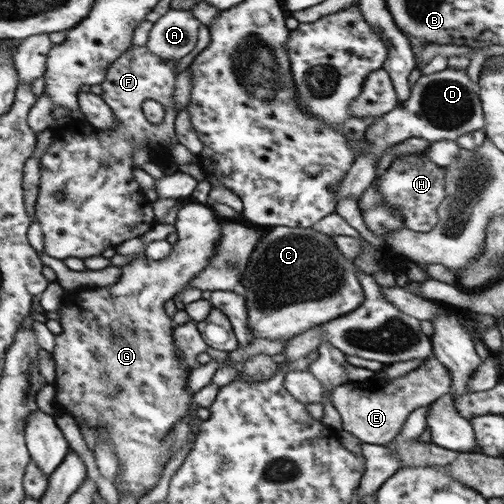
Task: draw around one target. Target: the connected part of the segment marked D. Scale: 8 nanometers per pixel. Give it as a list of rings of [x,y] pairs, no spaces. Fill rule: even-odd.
[[[447,67],[430,75],[422,75],[414,86],[411,86],[408,100],[399,103],[384,116],[375,117],[370,128],[366,130],[366,141],[369,144],[366,146],[367,151],[355,159],[341,183],[333,188],[337,202],[344,197],[353,198],[358,202],[361,194],[376,178],[375,170],[379,158],[400,142],[412,137],[423,138],[430,142],[444,139],[456,141],[460,136],[474,130],[482,130],[485,120],[478,90],[479,86],[470,80],[465,70]]]

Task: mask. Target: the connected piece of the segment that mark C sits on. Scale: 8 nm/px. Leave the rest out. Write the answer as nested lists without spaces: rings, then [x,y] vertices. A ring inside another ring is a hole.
[[[273,227],[268,229],[268,233],[262,237],[253,253],[250,255],[247,261],[247,266],[243,272],[243,279],[241,279],[240,287],[241,293],[245,298],[245,305],[247,310],[247,323],[254,333],[256,339],[267,339],[267,340],[284,340],[288,341],[290,338],[297,336],[298,334],[308,331],[310,328],[314,328],[323,323],[330,322],[332,319],[337,319],[340,316],[344,316],[353,310],[356,310],[364,302],[365,294],[363,288],[361,287],[358,277],[354,270],[354,259],[344,256],[340,249],[334,244],[330,234],[322,234],[321,232],[316,232],[312,227],[308,228],[290,228],[290,227]]]

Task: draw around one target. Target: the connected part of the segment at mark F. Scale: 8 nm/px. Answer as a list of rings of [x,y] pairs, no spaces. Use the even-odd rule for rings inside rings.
[[[146,45],[129,47],[109,67],[105,79],[99,84],[103,92],[100,96],[112,109],[115,122],[114,129],[104,131],[90,124],[85,118],[73,118],[62,125],[52,128],[53,143],[40,156],[39,198],[35,204],[35,218],[40,223],[43,234],[44,255],[64,260],[64,258],[90,258],[100,256],[107,248],[115,248],[125,240],[136,238],[147,233],[156,224],[152,204],[154,197],[144,194],[139,182],[132,173],[133,152],[142,147],[146,149],[151,160],[158,166],[174,163],[168,146],[178,142],[175,135],[174,120],[180,110],[173,101],[175,87],[176,62],[164,60],[151,52]],[[146,100],[156,100],[165,109],[165,116],[160,124],[150,123],[142,112],[142,104]],[[56,192],[62,192],[66,200],[58,202],[54,198]]]

